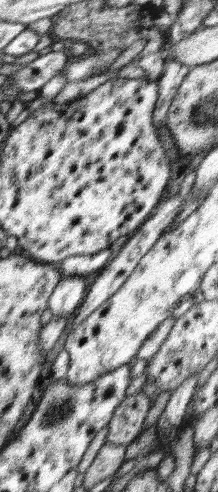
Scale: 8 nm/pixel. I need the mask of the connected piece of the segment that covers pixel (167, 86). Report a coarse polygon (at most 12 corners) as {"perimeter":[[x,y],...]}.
{"perimeter":[[169,61],[158,82],[152,111],[155,128],[170,105],[190,67]]}

